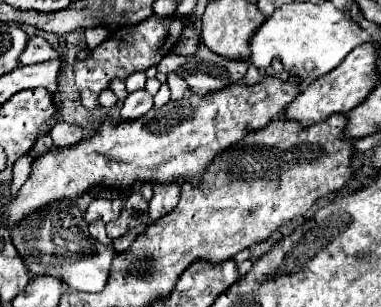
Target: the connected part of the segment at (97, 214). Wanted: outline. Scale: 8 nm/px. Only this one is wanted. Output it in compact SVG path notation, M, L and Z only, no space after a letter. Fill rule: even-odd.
M95 199L95 201L89 203L89 207L85 211L85 221L93 223L93 221L101 219L101 221L109 223L109 221L117 219L117 215L121 215L121 203L123 203L121 199L113 199L113 201Z

